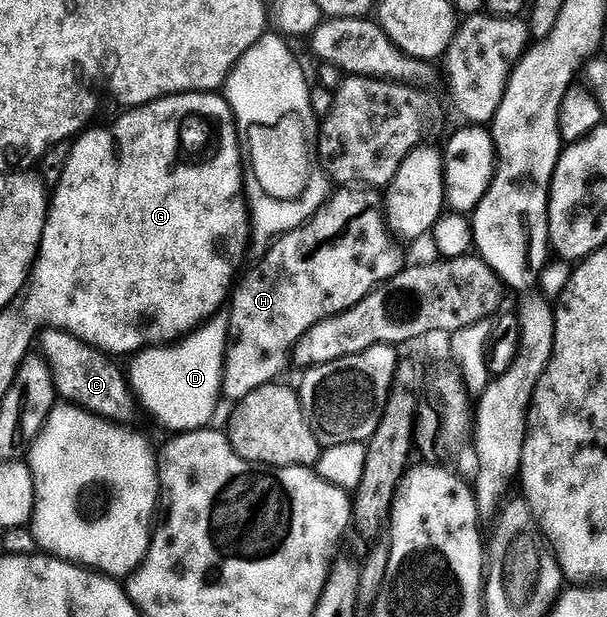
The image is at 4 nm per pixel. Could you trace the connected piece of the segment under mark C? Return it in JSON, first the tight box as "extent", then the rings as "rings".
{"extent":[37,329,137,424],"rings":[[[44,329],[37,338],[37,350],[44,361],[47,362],[48,370],[52,376],[52,384],[55,386],[56,395],[60,399],[66,400],[72,406],[79,406],[91,414],[98,414],[101,418],[106,418],[112,422],[120,424],[130,423],[130,418],[137,413],[137,401],[132,393],[132,389],[125,377],[124,371],[118,370],[114,366],[112,359],[103,351],[90,346],[88,342],[83,342],[80,338],[75,338],[72,334],[66,334],[63,330]]]}

